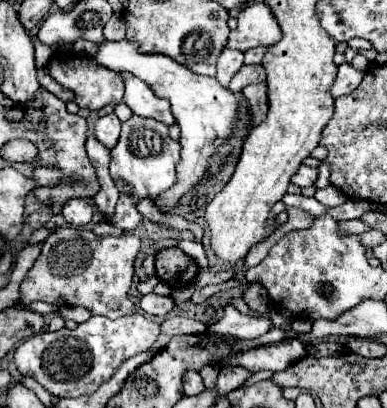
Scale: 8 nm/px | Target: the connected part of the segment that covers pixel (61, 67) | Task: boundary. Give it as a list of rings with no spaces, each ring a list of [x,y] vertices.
[[[57,52],[49,60],[47,72],[65,88],[69,88],[75,94],[75,102],[79,108],[87,110],[101,110],[107,104],[119,104],[123,100],[124,83],[114,71],[101,68],[95,64],[93,58],[75,54],[75,52]]]

